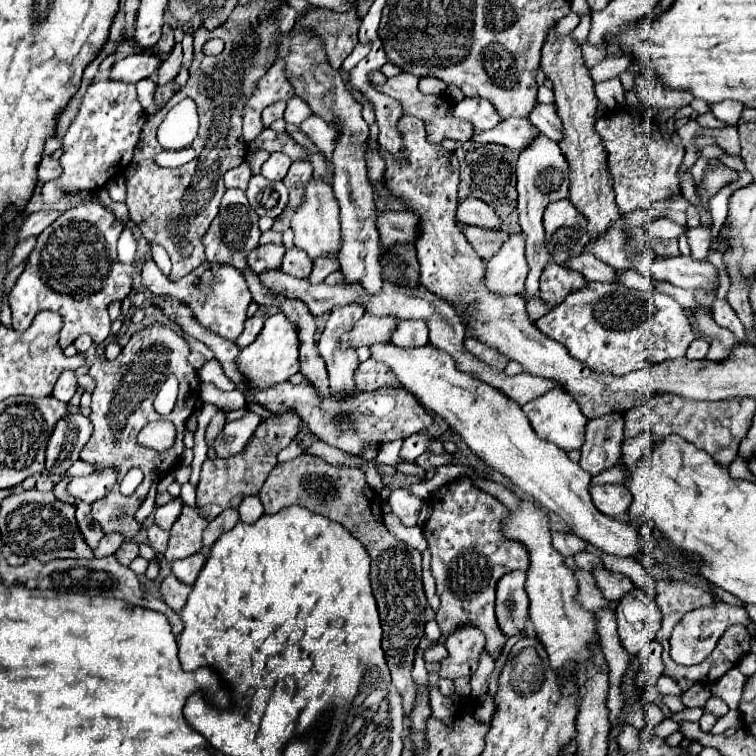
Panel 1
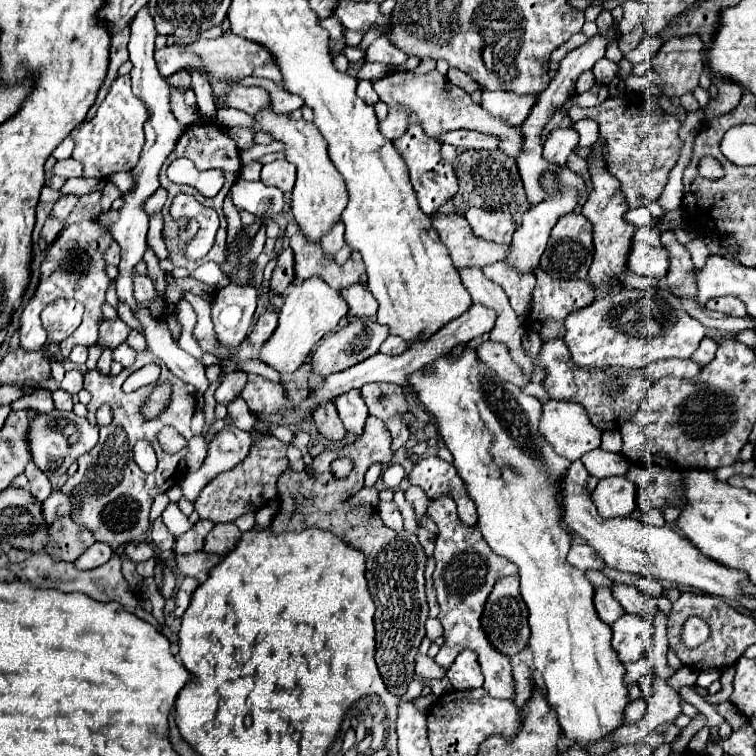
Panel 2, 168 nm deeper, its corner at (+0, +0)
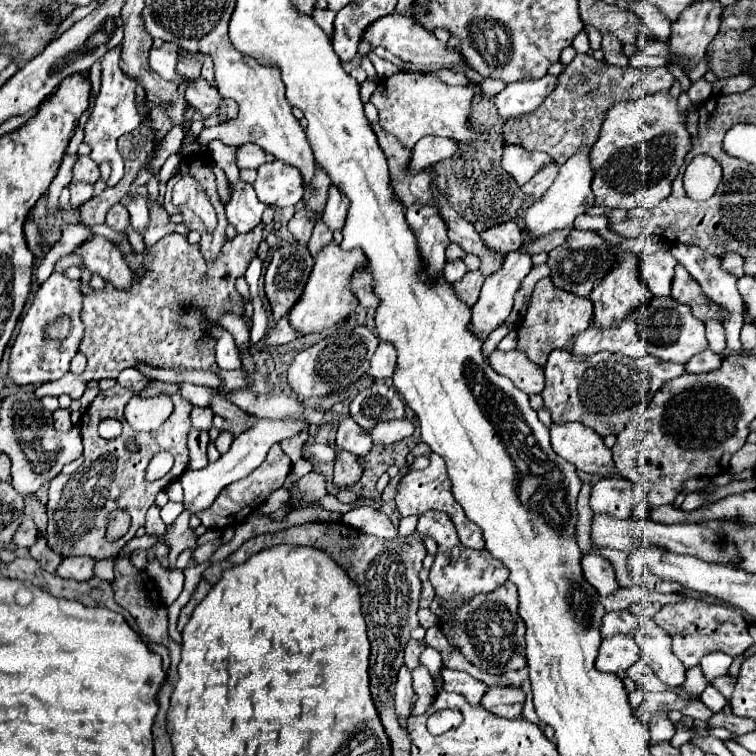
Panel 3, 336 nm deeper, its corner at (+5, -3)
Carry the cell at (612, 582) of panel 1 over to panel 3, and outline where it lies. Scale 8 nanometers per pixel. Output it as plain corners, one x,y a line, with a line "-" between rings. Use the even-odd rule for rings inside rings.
639,618
639,638
643,640
643,660
667,686
681,686
685,682
685,666
671,650
671,636
659,628
653,618

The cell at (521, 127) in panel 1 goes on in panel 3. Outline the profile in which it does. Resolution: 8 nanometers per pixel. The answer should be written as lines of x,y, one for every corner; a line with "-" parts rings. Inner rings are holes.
425,136
411,150
411,172
427,170
429,166
437,164
439,160
445,160
445,158
453,156
455,150
457,150
457,142
455,140

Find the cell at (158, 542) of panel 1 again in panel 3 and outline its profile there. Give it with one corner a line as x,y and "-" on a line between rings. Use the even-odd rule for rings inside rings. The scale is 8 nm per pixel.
151,506
149,512
147,512
147,524
145,524
145,530
149,536
163,536
167,526
163,524
161,516
159,516
159,506

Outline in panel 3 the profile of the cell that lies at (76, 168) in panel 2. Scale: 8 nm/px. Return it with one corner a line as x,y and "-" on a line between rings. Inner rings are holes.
79,156
73,168
73,182
95,184
99,180
99,166
89,156

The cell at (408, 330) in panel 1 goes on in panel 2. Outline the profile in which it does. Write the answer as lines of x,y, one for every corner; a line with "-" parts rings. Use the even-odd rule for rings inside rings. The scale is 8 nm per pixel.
396,335
386,337
386,341
380,345
380,351
386,353
386,355
400,355
400,353
404,353
406,349
410,349
408,341
400,341
400,337
396,337

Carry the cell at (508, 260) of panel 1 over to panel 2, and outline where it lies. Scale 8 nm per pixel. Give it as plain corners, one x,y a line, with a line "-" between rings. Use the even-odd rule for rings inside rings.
564,189
564,191
558,193
556,197
552,197
552,199
548,199
548,201
542,201
542,203
538,203
538,205
534,205
534,207
530,207
530,209
522,215
522,223
518,225
516,233
512,235
510,253
508,253
508,257
504,259
504,265
508,265
510,269
514,269
518,275
530,273
534,267
538,267
540,255
544,253
546,243
548,243
552,225
556,223
558,217
570,213
574,207
576,207
576,191
574,191
574,189

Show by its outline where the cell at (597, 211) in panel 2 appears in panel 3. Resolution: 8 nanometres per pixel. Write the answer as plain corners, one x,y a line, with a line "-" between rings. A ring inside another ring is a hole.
617,248
617,266
603,278
603,282
591,292
591,302
595,306
595,322
599,328
609,328
611,324
619,324
619,320
625,320
639,304
645,304
651,298
649,288
645,288
643,280
639,280
639,260
625,254
621,248

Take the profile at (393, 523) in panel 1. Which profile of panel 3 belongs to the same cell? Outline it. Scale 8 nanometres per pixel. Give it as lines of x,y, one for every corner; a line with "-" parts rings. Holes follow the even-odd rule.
361,506
357,510
343,514
343,522
361,530
361,532
375,534
379,538
393,540
397,536
397,528
389,522
389,518
381,510
375,510
369,506

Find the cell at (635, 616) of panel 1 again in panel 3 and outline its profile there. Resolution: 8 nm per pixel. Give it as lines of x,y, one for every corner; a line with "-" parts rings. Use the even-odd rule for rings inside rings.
611,636
601,642
595,668
601,672
625,672
641,658
639,644
629,636

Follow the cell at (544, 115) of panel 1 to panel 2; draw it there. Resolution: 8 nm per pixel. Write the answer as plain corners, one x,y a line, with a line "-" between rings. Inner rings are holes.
552,129
544,141
544,157
556,165
566,165
568,153
578,145
580,135
574,129

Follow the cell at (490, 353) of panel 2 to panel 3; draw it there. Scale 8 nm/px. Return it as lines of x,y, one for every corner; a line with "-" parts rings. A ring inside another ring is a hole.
495,350
489,356
489,364
497,374
507,376
517,388
521,388
527,394
541,394
545,388
543,366
531,362
525,352

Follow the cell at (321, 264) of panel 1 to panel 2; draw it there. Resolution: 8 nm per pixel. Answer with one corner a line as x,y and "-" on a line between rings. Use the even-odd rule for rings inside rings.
338,223
332,231
328,231
328,235
322,237
322,251
330,257
334,257
344,245
346,245
346,241
344,241
344,225
342,223

